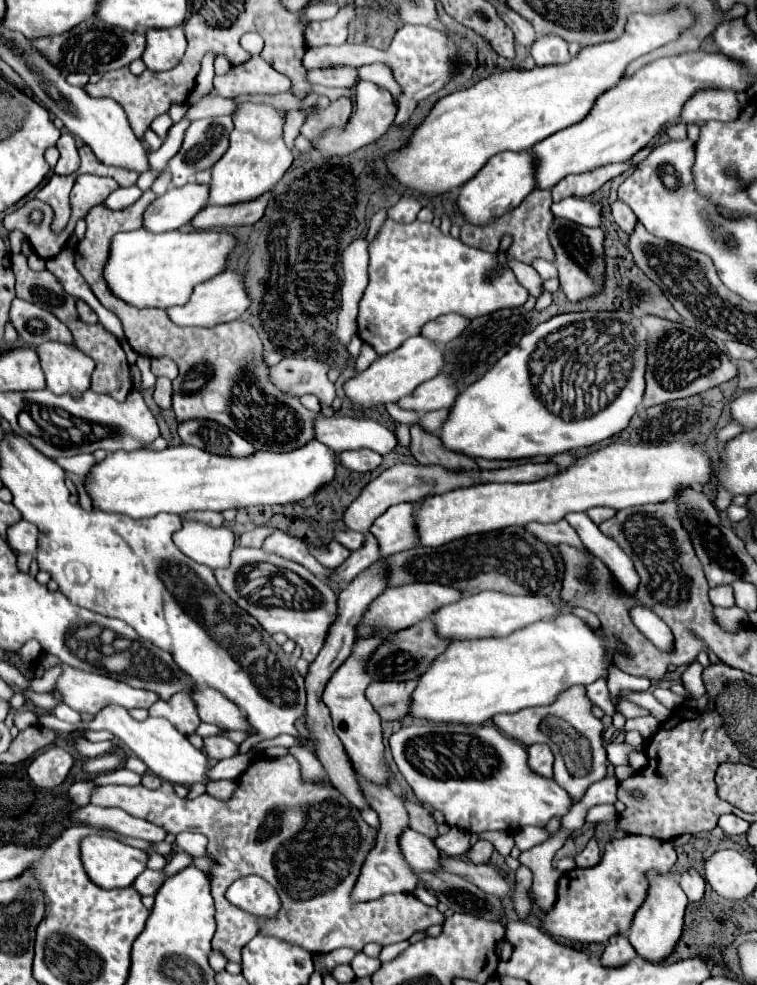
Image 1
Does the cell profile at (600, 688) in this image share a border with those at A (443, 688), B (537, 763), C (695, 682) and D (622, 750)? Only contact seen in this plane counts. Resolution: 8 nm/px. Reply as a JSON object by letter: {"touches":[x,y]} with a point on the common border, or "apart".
{"A":{"touches":[596,680]},"B":"apart","C":"apart","D":"apart"}

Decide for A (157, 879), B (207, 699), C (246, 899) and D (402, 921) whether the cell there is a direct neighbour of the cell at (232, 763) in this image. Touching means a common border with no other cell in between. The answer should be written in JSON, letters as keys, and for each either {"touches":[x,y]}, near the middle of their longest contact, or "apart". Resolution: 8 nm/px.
{"A":"apart","B":"apart","C":"apart","D":{"touches":[247,765]}}

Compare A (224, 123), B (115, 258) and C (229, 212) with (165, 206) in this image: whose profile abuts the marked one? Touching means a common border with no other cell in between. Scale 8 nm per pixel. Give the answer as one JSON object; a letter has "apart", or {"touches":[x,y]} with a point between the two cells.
{"A":{"touches":[183,185]},"B":{"touches":[159,232]},"C":{"touches":[197,213]}}

